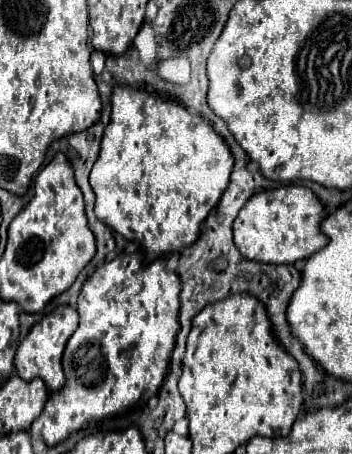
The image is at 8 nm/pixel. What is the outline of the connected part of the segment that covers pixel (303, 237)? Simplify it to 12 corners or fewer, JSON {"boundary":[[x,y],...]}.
{"boundary":[[302,185],[256,193],[234,219],[252,261],[308,259],[328,243]]}

